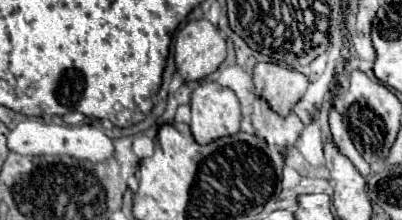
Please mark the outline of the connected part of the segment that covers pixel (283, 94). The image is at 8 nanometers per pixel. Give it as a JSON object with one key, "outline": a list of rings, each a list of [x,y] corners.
{"outline":[[[258,62],[254,68],[254,88],[258,96],[268,100],[274,112],[288,116],[294,104],[304,96],[308,78],[272,62]]]}

